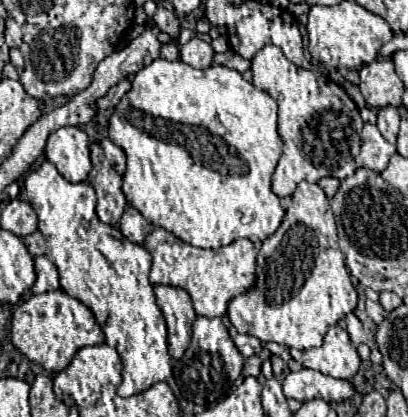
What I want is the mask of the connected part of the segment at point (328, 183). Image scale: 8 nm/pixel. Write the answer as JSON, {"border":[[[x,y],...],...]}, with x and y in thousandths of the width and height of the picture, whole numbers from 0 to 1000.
{"border":[[[794,424],[794,429],[784,429],[784,434],[779,434],[779,444],[794,453],[799,472],[804,472],[804,477],[814,477],[814,472],[819,472],[819,463],[824,463],[824,453],[828,453],[828,444],[833,444],[833,434],[828,434],[824,424]]]}

